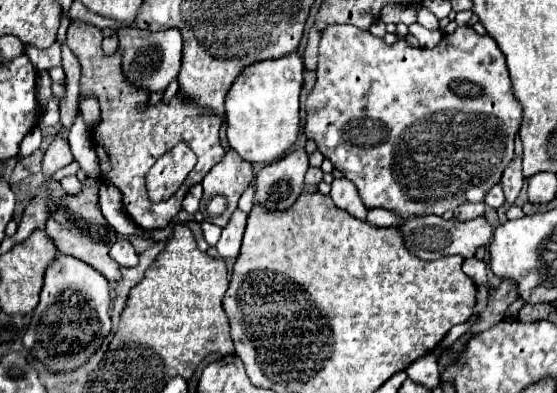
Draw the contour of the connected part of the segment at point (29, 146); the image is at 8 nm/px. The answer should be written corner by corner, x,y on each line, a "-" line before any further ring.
34,128
34,132
28,132
26,138
22,140
22,146
20,146
18,158
26,158
26,156
34,154
34,152
40,148
40,142
42,142
42,134
40,134
38,128

